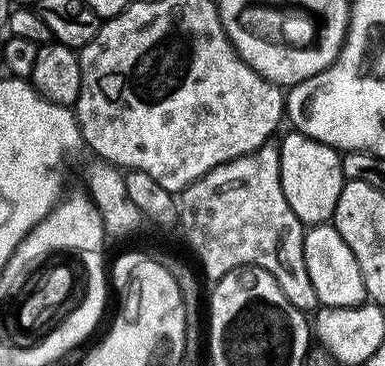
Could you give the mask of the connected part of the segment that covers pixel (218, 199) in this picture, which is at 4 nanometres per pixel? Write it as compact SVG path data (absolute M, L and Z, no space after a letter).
M266 144L244 157L235 157L225 165L214 167L206 175L202 175L197 181L180 190L178 204L179 228L181 230L184 228L184 237L188 240L189 247L196 252L201 265L199 268L202 273L204 268L203 276L205 278L208 276L209 282L219 281L222 275L240 265L257 265L270 271L270 275L274 275L278 287L282 287L282 295L286 295L286 299L290 299L294 307L312 311L320 305L318 295L314 291L314 283L310 283L310 275L306 271L304 258L306 229L298 219L298 215L290 211L290 203L286 203L286 195L280 182L280 150L275 144Z

